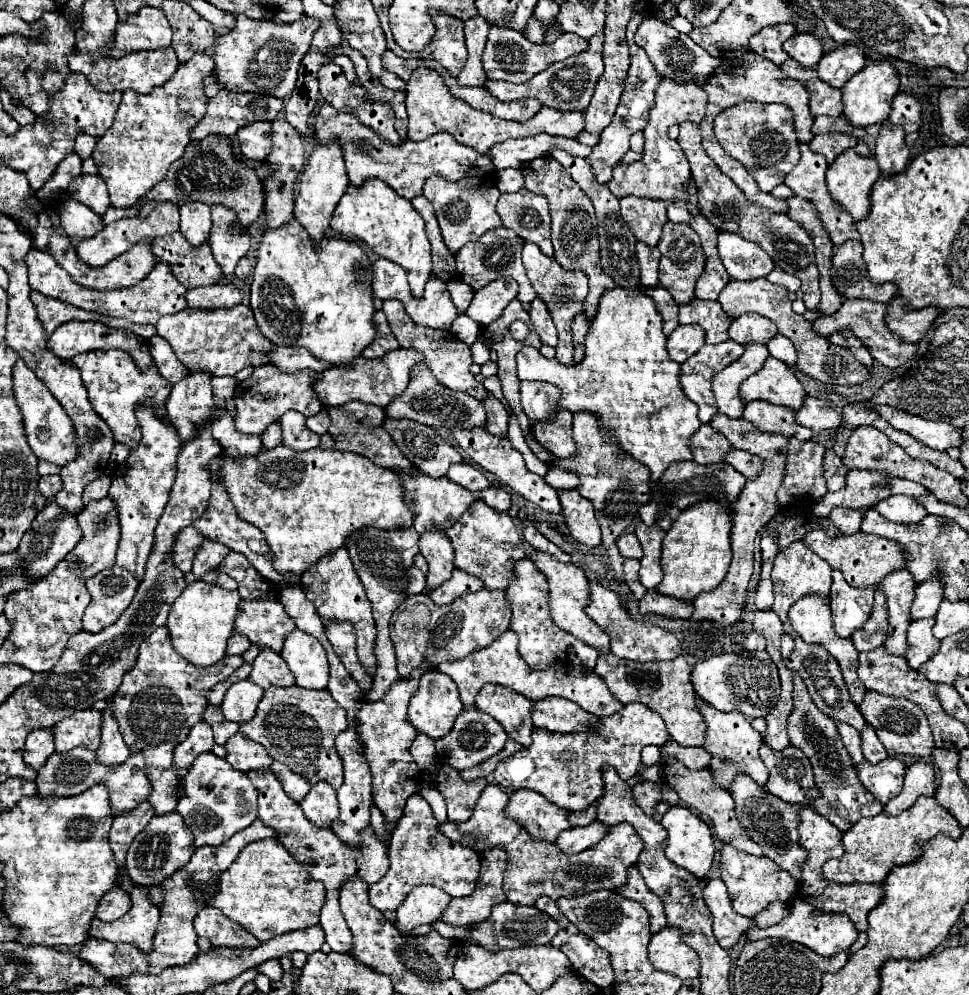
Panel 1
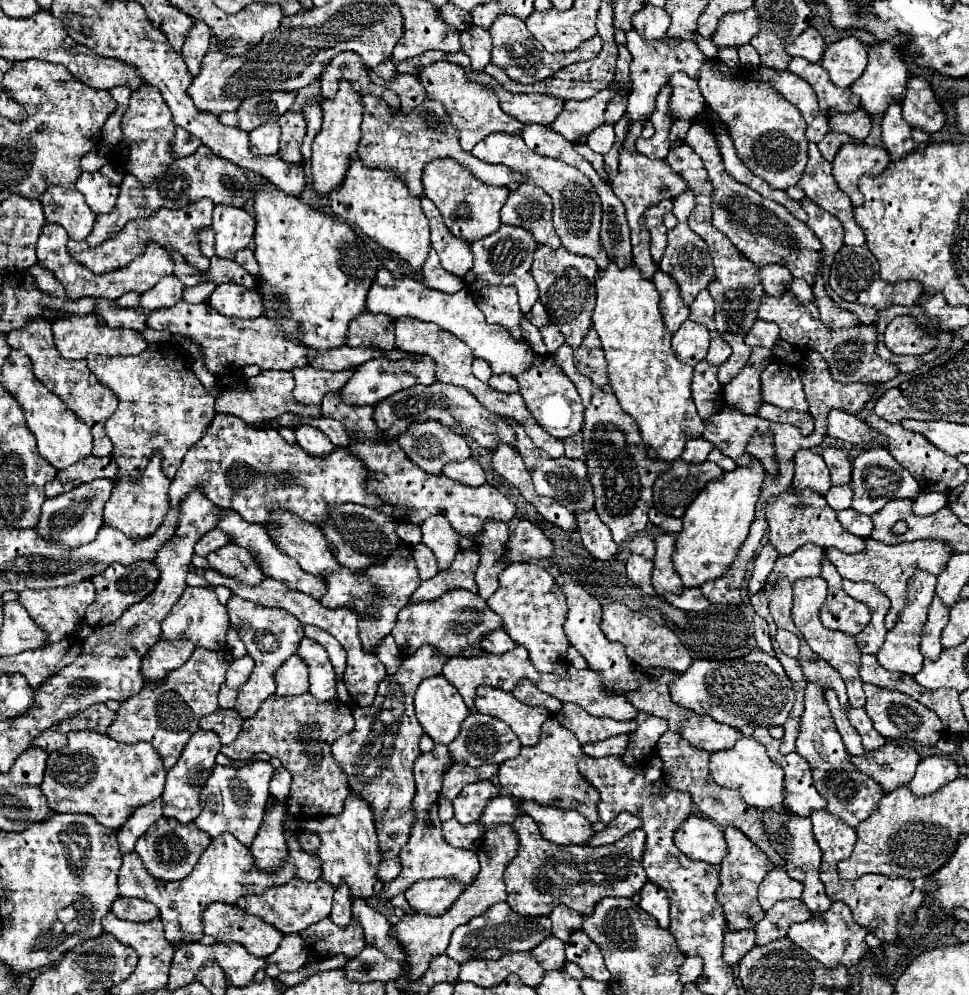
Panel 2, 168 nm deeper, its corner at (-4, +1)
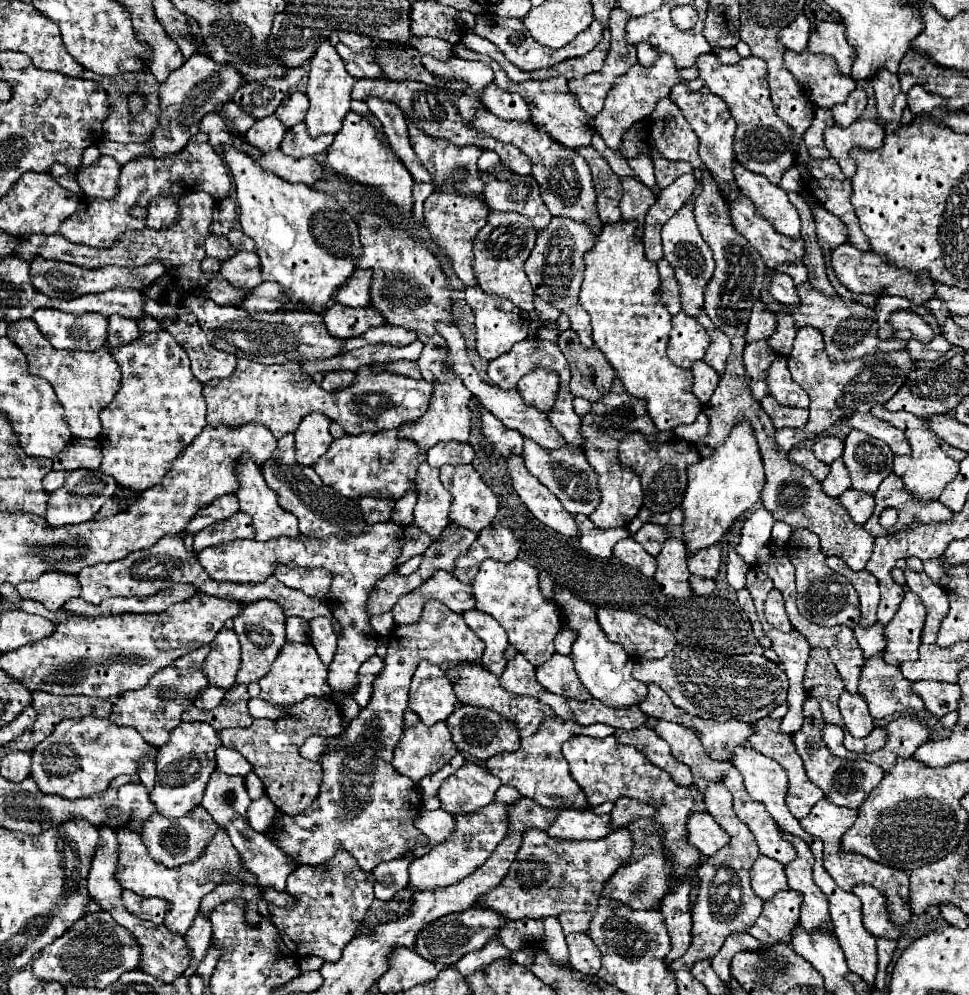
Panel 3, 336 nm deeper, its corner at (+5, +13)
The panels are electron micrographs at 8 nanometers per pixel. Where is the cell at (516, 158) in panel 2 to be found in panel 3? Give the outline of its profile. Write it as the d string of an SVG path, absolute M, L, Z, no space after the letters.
M486 107L478 109L476 119L474 119L474 129L498 139L500 143L510 143L510 145L516 145L518 149L522 149L522 153L532 161L532 177L542 187L540 191L542 191L544 205L548 207L548 211L554 217L568 217L568 219L576 219L578 223L588 223L588 227L592 227L592 235L600 233L602 221L596 215L596 205L594 205L596 195L594 195L590 167L576 151L560 147L560 143L548 139L548 135L538 133L532 125L504 121L504 119L492 115Z

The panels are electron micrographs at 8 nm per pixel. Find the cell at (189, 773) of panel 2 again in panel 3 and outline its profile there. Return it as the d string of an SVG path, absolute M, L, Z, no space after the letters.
M180 723L172 731L170 741L158 749L156 757L156 787L150 793L150 799L158 813L164 817L180 817L200 805L210 773L216 769L214 751L220 745L218 733L208 723Z

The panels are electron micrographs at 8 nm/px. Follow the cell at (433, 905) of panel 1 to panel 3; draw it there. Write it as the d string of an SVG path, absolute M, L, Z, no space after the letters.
M490 803L484 809L468 815L458 815L456 817L456 831L454 835L430 849L424 857L416 859L408 873L410 873L410 883L408 887L414 891L434 891L440 887L454 885L474 873L496 849L496 845L504 839L508 831L508 819L506 819L506 805L504 803Z

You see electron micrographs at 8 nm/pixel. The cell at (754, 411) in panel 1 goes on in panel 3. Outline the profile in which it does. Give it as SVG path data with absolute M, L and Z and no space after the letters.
M766 395L760 401L760 405L768 413L768 417L772 419L776 429L782 429L782 427L804 427L806 421L808 421L808 409L784 407L784 405L776 403L770 395Z

